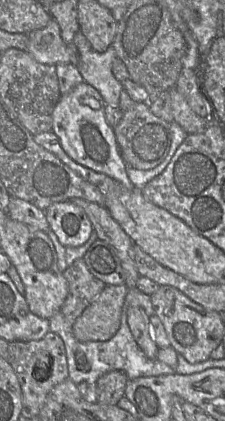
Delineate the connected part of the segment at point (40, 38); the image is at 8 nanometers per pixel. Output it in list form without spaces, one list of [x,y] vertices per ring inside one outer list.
[[[53,18],[44,28],[28,33],[26,51],[41,64],[76,65],[78,61],[77,50],[74,45],[68,45],[62,40],[60,27]]]

